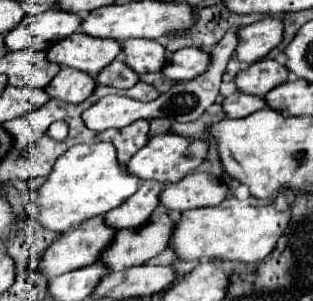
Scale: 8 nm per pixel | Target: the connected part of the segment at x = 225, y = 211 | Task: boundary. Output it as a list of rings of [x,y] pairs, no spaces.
[[[284,195],[276,199],[256,199],[238,201],[234,197],[224,199],[216,207],[190,209],[182,213],[170,237],[170,247],[180,261],[194,259],[222,259],[238,263],[254,263],[264,259],[276,247],[276,241],[290,223],[290,203]]]

